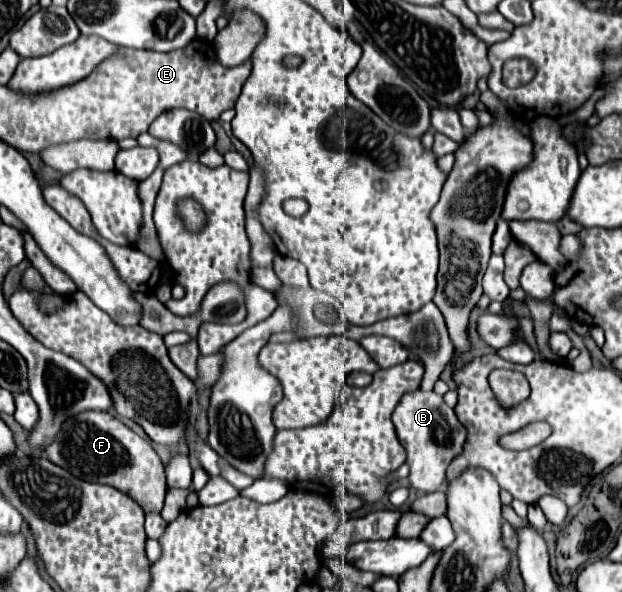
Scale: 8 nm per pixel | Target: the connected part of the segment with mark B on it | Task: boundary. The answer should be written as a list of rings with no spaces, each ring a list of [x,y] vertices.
[[[411,391],[401,397],[393,411],[393,425],[397,429],[399,441],[403,443],[407,451],[407,463],[411,465],[411,487],[419,489],[423,493],[431,493],[443,487],[445,483],[445,471],[453,457],[457,457],[465,443],[465,427],[455,417],[453,409],[447,407],[443,401],[443,395],[437,395],[435,391]]]

